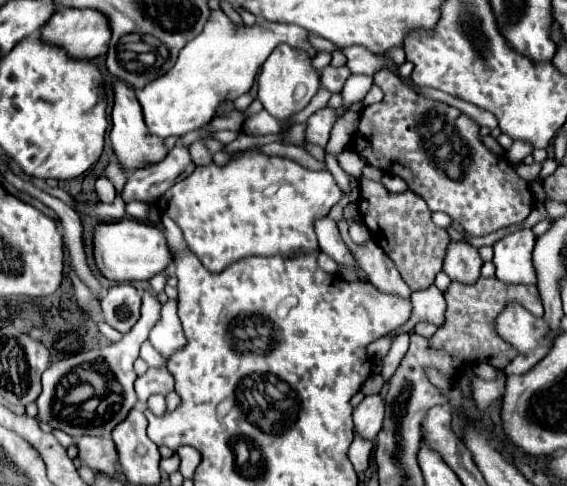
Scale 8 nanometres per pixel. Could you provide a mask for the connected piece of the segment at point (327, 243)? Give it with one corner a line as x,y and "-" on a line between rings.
327,217
319,219
319,221
315,223
315,233
317,233
317,239
319,239
319,249
321,249
323,253
327,253
329,257
333,257
337,263
355,267
355,269
359,271
361,281
367,281
365,273
357,267
351,251
345,247
345,243
343,243
343,239
341,239
341,235
339,235
337,225
335,225
331,219
327,219

